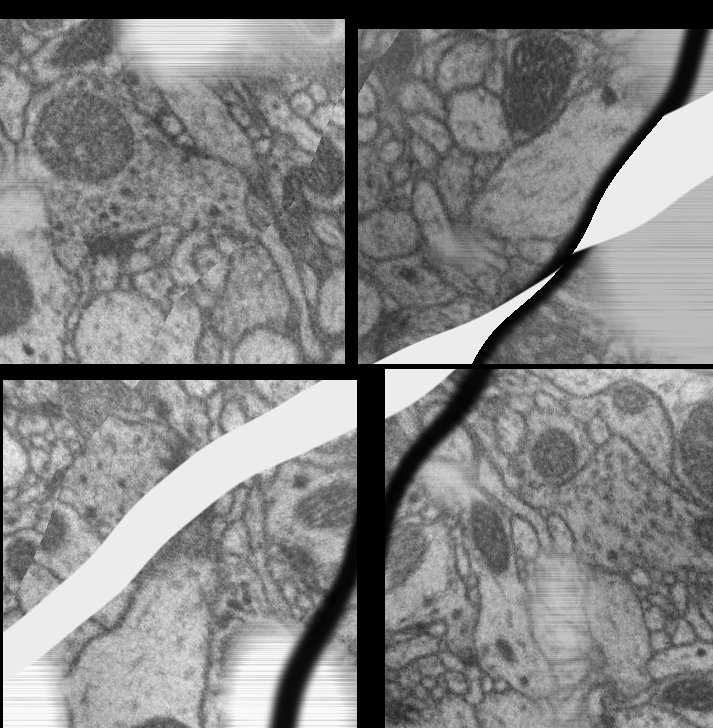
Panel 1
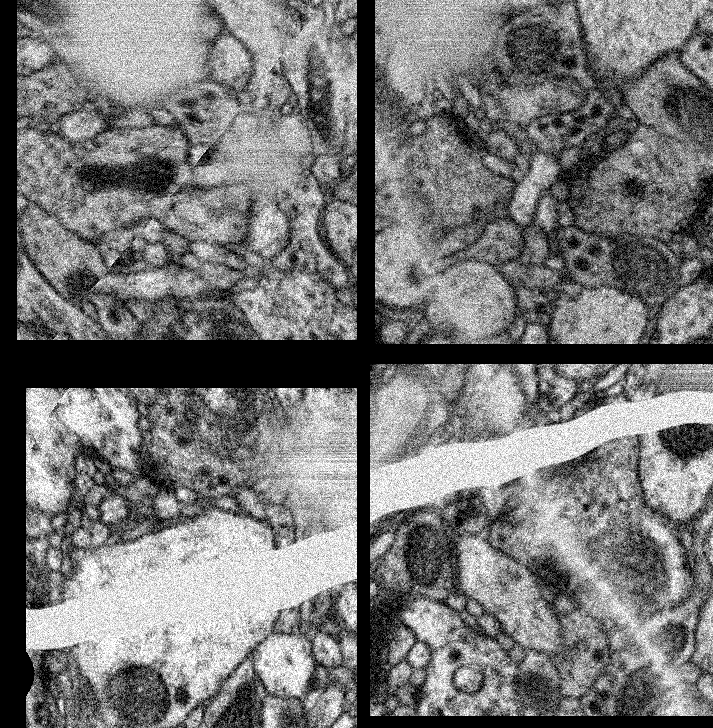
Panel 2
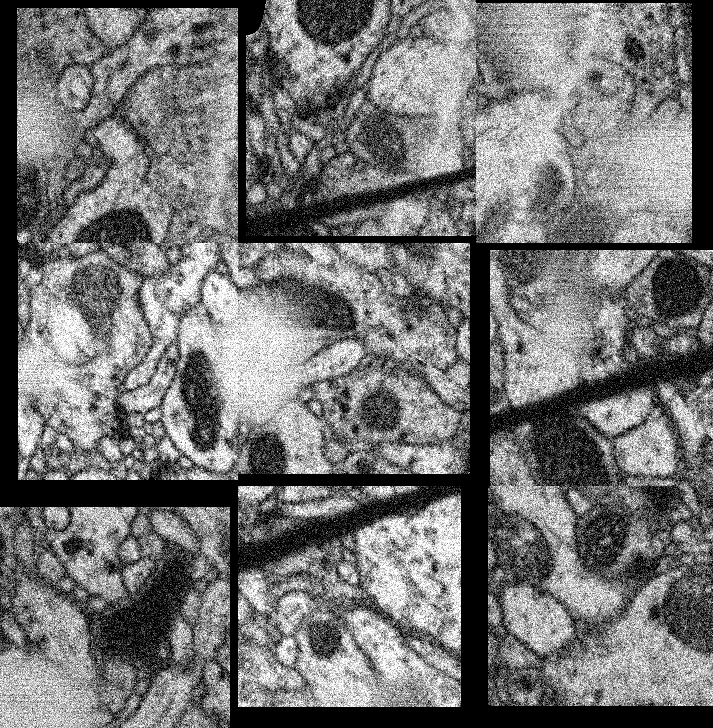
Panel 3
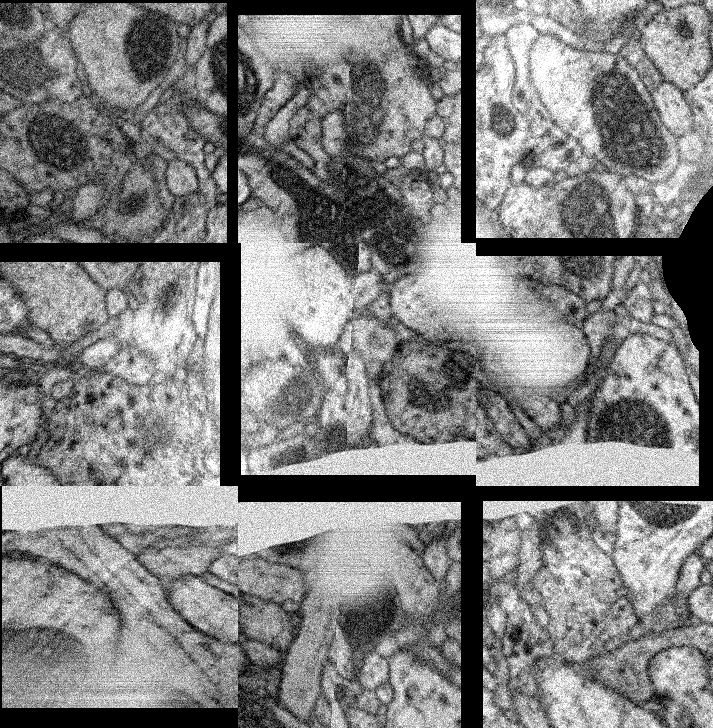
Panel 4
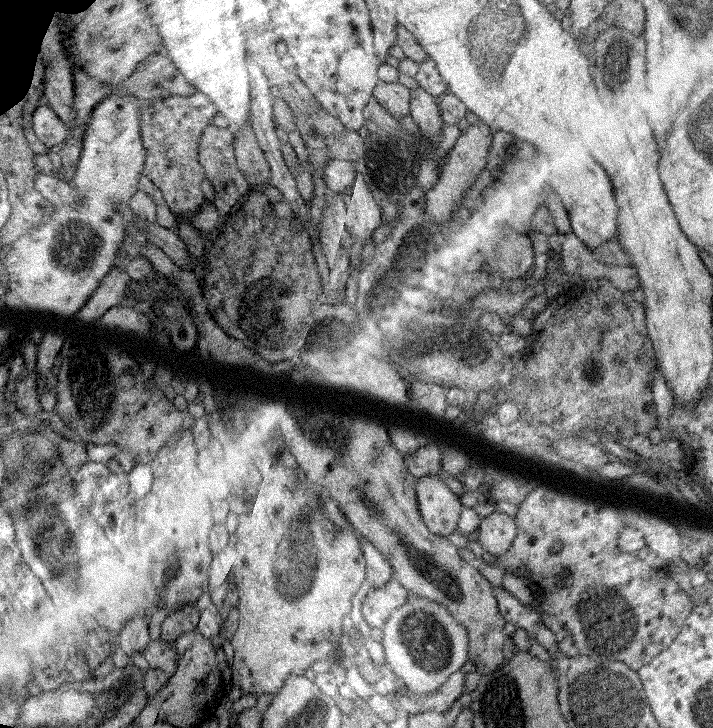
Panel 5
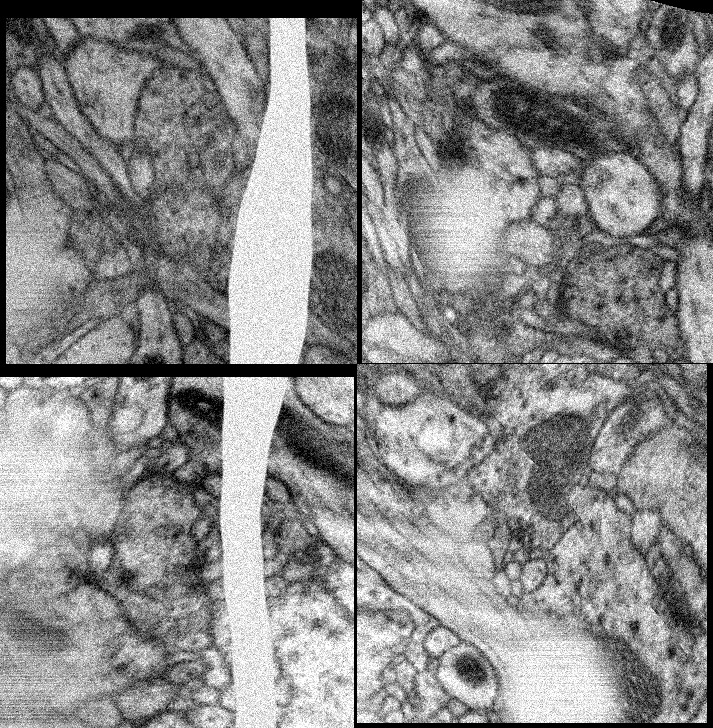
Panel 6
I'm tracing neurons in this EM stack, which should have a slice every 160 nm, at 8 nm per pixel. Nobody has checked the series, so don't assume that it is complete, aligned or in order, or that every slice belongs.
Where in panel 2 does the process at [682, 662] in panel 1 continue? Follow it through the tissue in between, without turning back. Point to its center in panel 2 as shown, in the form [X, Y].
[27, 56]

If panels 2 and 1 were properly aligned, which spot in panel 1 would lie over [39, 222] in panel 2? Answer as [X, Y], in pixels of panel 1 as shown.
[667, 469]

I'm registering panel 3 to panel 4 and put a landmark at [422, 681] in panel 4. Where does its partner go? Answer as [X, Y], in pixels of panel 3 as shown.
[86, 551]

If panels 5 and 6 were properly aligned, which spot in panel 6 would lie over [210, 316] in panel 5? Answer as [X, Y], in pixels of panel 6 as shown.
[202, 295]

